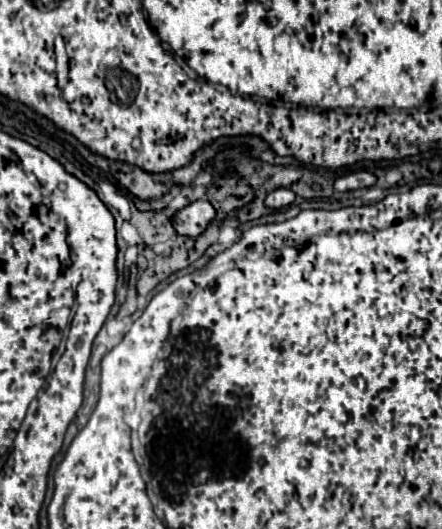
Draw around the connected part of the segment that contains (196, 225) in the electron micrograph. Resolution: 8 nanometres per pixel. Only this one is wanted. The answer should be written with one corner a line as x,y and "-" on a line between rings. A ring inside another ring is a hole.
199,199
173,215
173,229
179,235
195,237
205,231
213,217
215,217
213,205
207,199

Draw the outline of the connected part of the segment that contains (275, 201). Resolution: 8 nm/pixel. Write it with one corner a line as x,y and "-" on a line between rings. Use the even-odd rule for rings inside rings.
279,187
275,191
271,191
265,199
265,205
271,207
271,209
283,209
283,207
289,207
293,201
295,201
295,193
287,187

